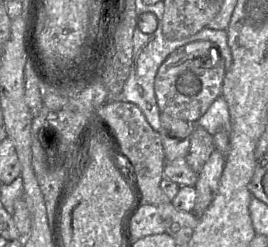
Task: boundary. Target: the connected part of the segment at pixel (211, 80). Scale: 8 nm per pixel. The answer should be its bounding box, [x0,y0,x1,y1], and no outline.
[155,40,226,123]

